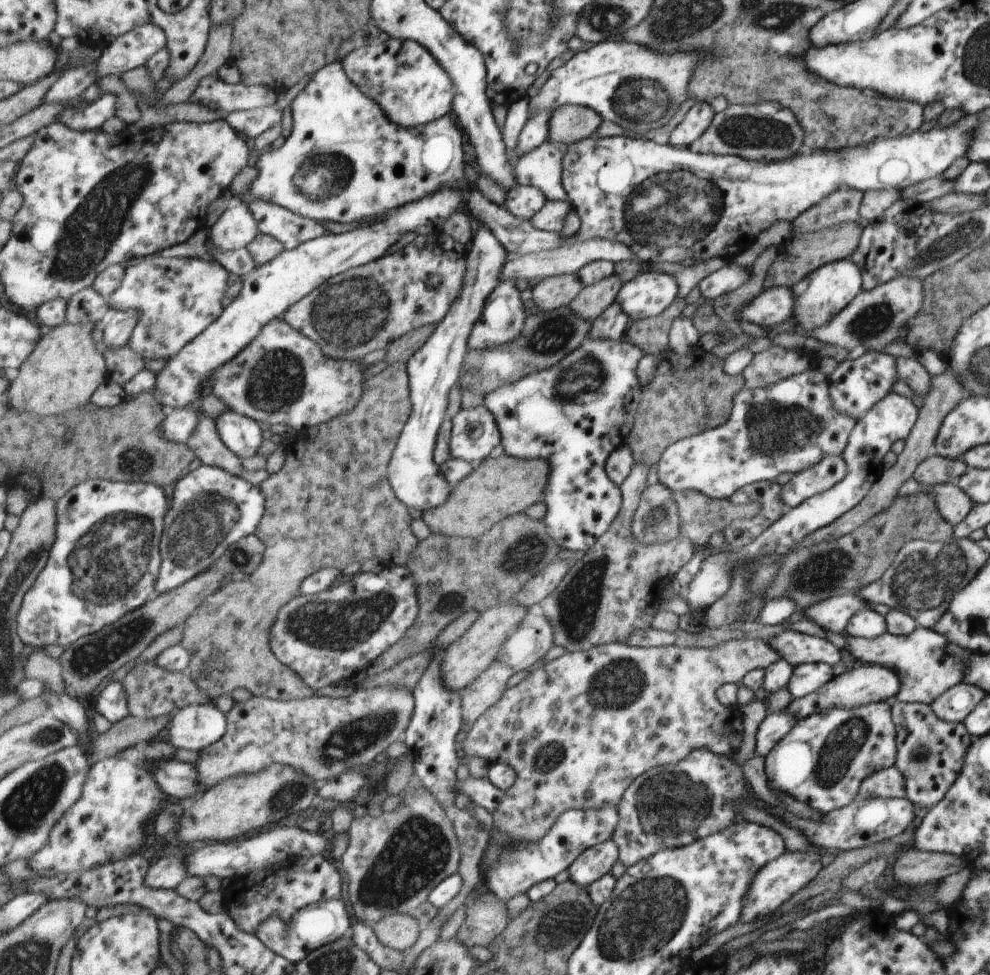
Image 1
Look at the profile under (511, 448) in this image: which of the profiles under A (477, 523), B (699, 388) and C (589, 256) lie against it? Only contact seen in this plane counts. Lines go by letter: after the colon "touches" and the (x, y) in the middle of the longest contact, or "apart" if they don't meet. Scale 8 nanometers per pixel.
A: touches (532, 458)
B: touches (634, 415)
C: apart

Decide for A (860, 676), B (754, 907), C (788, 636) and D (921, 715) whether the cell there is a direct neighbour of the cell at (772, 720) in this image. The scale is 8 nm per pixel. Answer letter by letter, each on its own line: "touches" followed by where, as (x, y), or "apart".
A: touches (791, 713)
B: apart
C: apart
D: apart

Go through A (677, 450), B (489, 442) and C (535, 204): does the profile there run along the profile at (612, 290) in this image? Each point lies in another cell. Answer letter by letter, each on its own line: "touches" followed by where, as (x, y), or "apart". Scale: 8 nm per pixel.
A: apart
B: apart
C: apart

